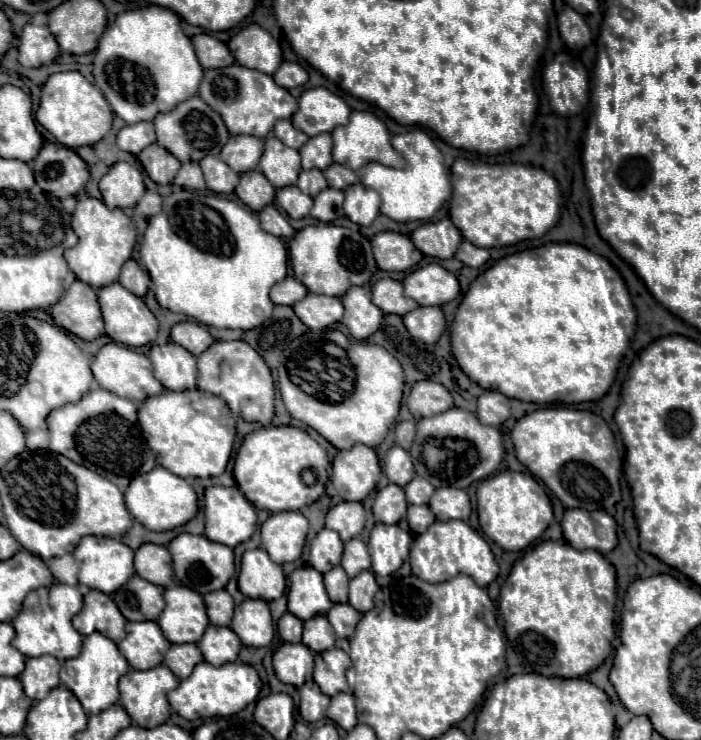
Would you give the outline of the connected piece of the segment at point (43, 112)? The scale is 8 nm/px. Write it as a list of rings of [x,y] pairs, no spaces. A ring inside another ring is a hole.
[[[58,72],[52,74],[42,86],[42,100],[36,112],[36,120],[66,148],[94,146],[108,134],[112,126],[112,110],[102,92],[80,72]]]

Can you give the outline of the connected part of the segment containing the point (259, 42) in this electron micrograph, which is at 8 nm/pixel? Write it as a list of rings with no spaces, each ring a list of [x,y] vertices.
[[[248,24],[230,42],[230,52],[236,62],[246,68],[256,68],[264,74],[274,74],[282,62],[280,44],[258,24]]]

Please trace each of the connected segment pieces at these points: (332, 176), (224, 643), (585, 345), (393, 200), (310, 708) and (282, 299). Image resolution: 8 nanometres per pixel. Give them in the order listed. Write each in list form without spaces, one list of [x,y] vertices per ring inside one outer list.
[[[330,164],[326,170],[324,170],[324,176],[328,180],[328,186],[332,188],[338,188],[338,190],[346,190],[348,186],[352,186],[358,176],[354,170],[342,166],[342,164]]]
[[[208,626],[198,648],[206,662],[220,666],[226,662],[234,662],[242,648],[240,638],[228,626]]]
[[[552,242],[552,244],[546,244],[546,246],[522,250],[522,252],[516,252],[516,254],[510,254],[510,256],[498,260],[496,264],[492,264],[488,270],[484,270],[470,284],[466,296],[462,298],[462,302],[456,310],[456,316],[454,316],[454,322],[452,322],[452,328],[450,328],[450,344],[452,344],[452,354],[458,360],[464,374],[486,390],[496,390],[496,392],[502,392],[508,398],[516,398],[516,400],[522,400],[522,402],[578,404],[578,402],[598,400],[608,392],[608,388],[614,382],[614,376],[616,376],[616,370],[618,370],[621,359],[628,349],[628,344],[630,344],[628,338],[632,338],[634,328],[636,328],[636,310],[632,306],[628,288],[626,288],[620,272],[606,258],[602,260],[602,256],[590,252],[584,246],[568,244],[568,242]]]
[[[410,130],[406,134],[396,134],[392,138],[392,146],[400,154],[404,154],[408,166],[404,170],[396,170],[396,168],[386,168],[386,166],[374,164],[374,162],[366,164],[362,168],[362,172],[364,172],[362,182],[380,194],[380,198],[382,198],[380,212],[390,216],[392,220],[410,222],[410,220],[434,218],[434,214],[440,210],[440,206],[452,194],[450,176],[444,166],[444,158],[442,158],[440,150],[434,146],[430,136],[422,130]]]
[[[306,682],[300,688],[300,716],[306,722],[318,722],[330,704],[330,696],[322,694],[316,682]]]
[[[288,276],[282,282],[276,282],[270,288],[270,298],[274,304],[286,304],[292,306],[296,300],[302,300],[308,294],[308,288],[304,288],[304,284],[300,284],[300,280]]]

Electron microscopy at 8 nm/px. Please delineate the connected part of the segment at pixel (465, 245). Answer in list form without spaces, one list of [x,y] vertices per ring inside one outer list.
[[[464,240],[456,252],[456,258],[472,268],[480,268],[482,264],[486,264],[486,260],[490,258],[490,252],[486,248],[478,248],[474,244],[470,244],[468,240]]]

